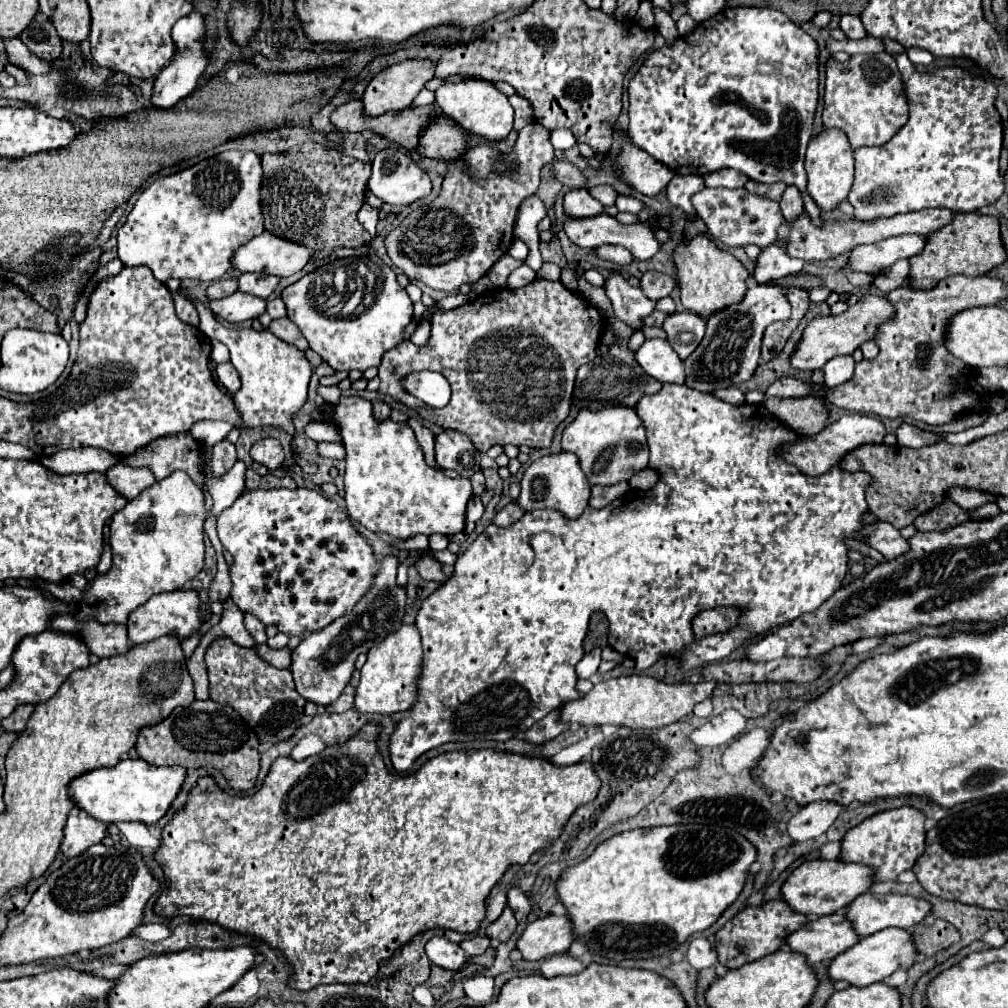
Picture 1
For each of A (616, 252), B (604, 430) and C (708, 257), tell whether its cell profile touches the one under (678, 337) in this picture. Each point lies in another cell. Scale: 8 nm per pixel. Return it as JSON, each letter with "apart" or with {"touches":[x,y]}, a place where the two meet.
{"A":"apart","B":"apart","C":{"touches":[696,314]}}

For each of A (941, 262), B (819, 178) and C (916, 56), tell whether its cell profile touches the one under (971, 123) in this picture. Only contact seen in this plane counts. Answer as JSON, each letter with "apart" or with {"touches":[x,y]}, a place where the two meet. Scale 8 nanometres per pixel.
{"A":{"touches":[966,212]},"B":{"touches":[853,174]},"C":{"touches":[909,59]}}

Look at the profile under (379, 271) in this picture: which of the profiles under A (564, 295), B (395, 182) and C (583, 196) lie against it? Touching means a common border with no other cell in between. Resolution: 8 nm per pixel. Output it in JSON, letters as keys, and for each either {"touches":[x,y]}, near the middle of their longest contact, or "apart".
{"A":{"touches":[388,350]},"B":"apart","C":"apart"}

